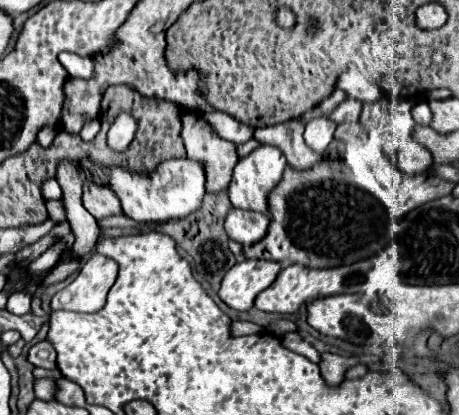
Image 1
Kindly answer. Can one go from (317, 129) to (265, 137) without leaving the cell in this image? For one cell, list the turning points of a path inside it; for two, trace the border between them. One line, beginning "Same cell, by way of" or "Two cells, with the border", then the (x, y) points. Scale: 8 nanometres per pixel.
Two cells, with the border (306, 124), (305, 132), (303, 133), (305, 143), (314, 152), (323, 155)

